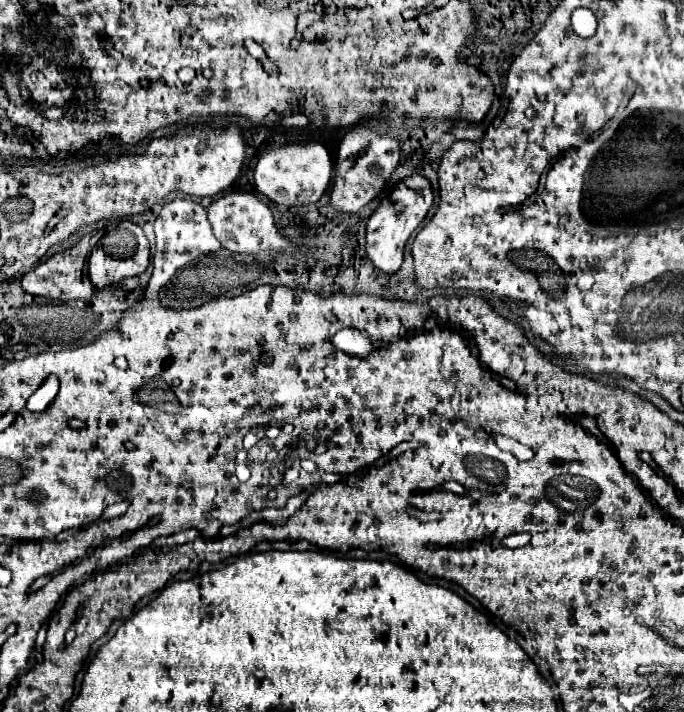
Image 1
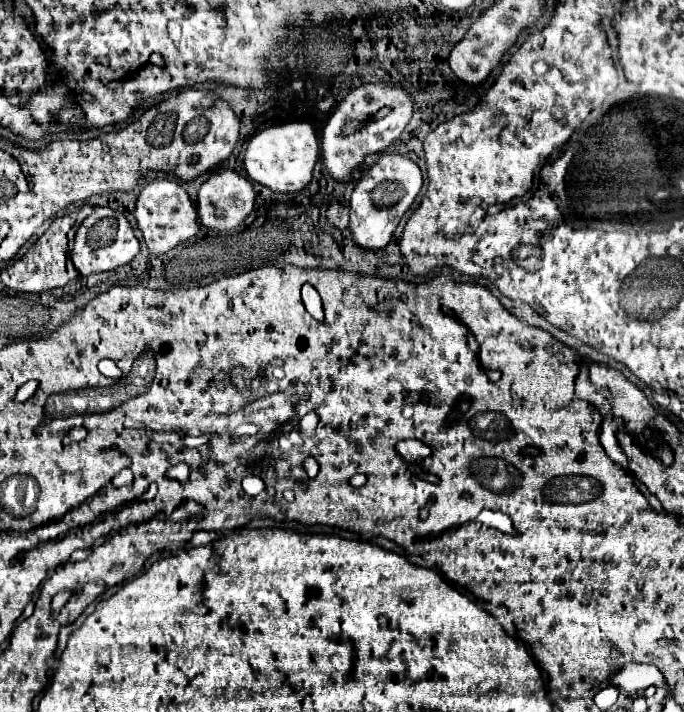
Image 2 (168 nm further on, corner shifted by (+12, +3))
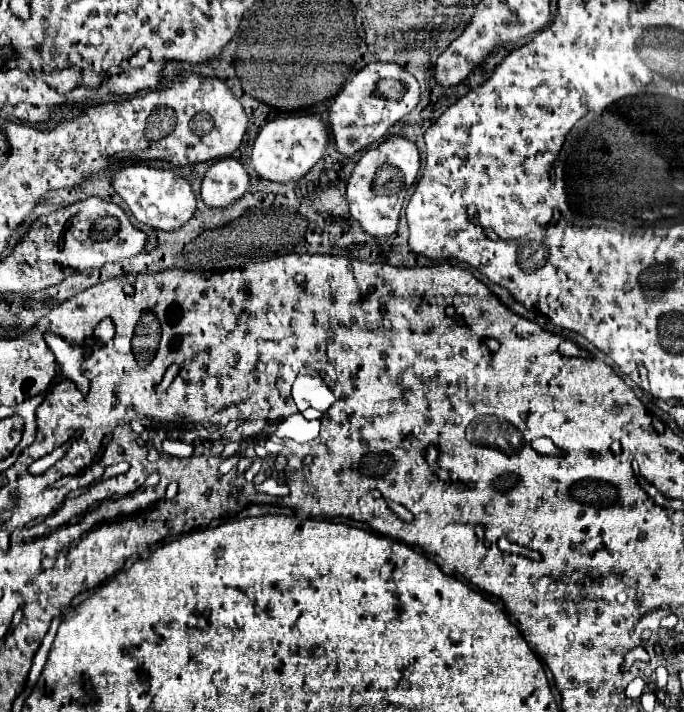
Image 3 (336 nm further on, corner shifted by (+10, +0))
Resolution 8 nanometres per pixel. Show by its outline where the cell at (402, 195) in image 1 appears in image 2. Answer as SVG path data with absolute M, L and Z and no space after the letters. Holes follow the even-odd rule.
M398 154L380 156L378 162L370 170L366 170L364 176L356 182L356 188L350 198L352 240L364 250L386 248L392 240L398 222L412 208L416 196L420 194L422 184L422 172L410 158Z

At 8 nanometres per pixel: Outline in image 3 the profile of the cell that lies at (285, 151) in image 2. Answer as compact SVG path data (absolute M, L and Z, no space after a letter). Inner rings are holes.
M318 113L291 115L286 119L274 119L260 129L250 159L254 163L256 173L264 179L278 183L298 181L318 163L318 159L326 151L328 141L330 141L328 125L322 121Z

